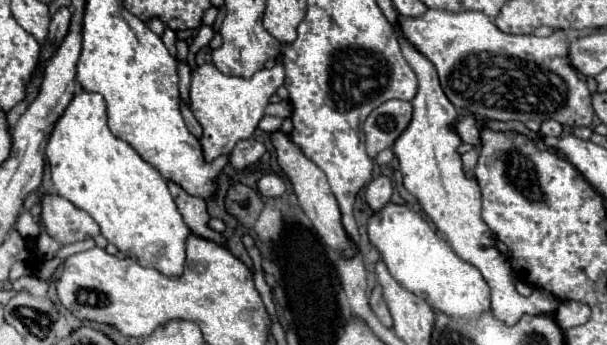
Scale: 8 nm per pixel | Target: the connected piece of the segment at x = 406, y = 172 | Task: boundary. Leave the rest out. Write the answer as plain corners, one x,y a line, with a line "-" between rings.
398,32
398,42
404,58
408,60
410,68
418,76
418,94
412,100
412,108
414,108
412,120
392,146
392,152
398,158
402,170
404,188
418,198
422,210
436,224
436,228
446,236
454,252
482,272
484,280
492,290
492,312
498,320
502,320
504,324
516,324
524,314
556,312
558,298
554,294
542,289
534,289
530,296
522,296
516,292
510,262
502,258
502,254
496,248
494,232
490,232
490,228
480,218
480,204
482,204
480,186
476,180
468,178
462,168
462,156
458,152
462,140
454,130
458,110
446,98
438,82
434,64
422,52
418,52
400,32

